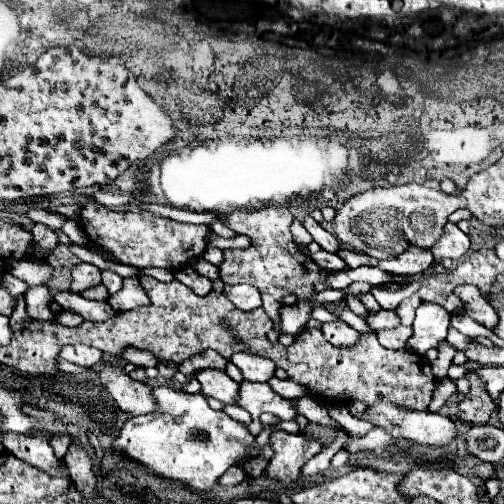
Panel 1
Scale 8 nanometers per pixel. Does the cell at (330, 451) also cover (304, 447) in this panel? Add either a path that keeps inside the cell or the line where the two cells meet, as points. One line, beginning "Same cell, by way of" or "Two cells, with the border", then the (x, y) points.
Two cells, with the border (301, 478), (301, 470), (304, 468), (304, 465), (315, 455), (319, 454), (324, 446)

